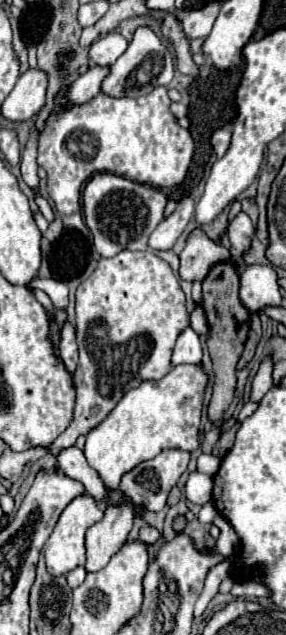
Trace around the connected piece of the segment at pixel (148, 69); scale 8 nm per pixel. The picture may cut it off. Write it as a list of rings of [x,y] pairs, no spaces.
[[[138,28],[134,40],[128,46],[128,52],[120,56],[112,66],[108,76],[102,80],[102,92],[112,98],[136,98],[150,94],[156,86],[168,86],[174,76],[174,54],[172,48],[162,44],[162,40],[150,28]]]

